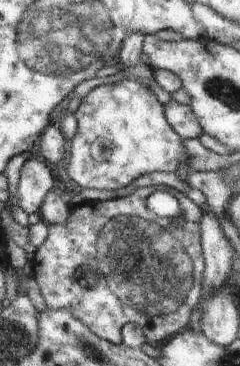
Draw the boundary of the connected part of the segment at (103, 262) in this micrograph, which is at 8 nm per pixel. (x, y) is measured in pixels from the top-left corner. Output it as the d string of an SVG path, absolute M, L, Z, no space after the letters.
M150 186L145 188L137 188L127 196L121 198L112 198L110 200L84 201L80 205L71 206L70 215L66 219L66 223L62 225L49 224L48 235L46 241L36 248L34 258L28 261L30 274L36 279L38 287L44 301L49 309L66 309L70 311L78 321L82 321L92 333L98 335L110 343L120 343L121 329L126 323L134 323L142 329L142 333L146 336L146 341L152 345L160 345L170 337L180 334L189 324L190 315L194 308L198 305L202 293L202 276L205 263L201 245L201 219L202 208L194 203L188 197L184 197L182 193L178 193L171 187Z

